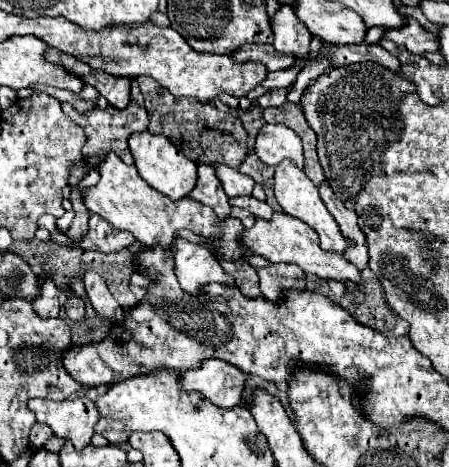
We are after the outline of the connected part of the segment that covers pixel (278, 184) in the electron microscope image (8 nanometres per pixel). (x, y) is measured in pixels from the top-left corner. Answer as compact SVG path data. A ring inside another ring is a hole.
M284 160L284 162L280 162L280 164L276 166L276 174L274 174L274 194L276 194L278 204L282 206L282 210L284 210L288 216L300 218L300 220L306 222L312 230L318 232L318 236L320 236L320 248L324 248L326 252L344 254L350 246L354 246L352 240L344 238L344 234L342 234L340 228L338 228L338 222L336 222L336 220L332 218L332 214L324 208L316 184L314 184L300 168L296 168L296 164L292 164L290 160Z

